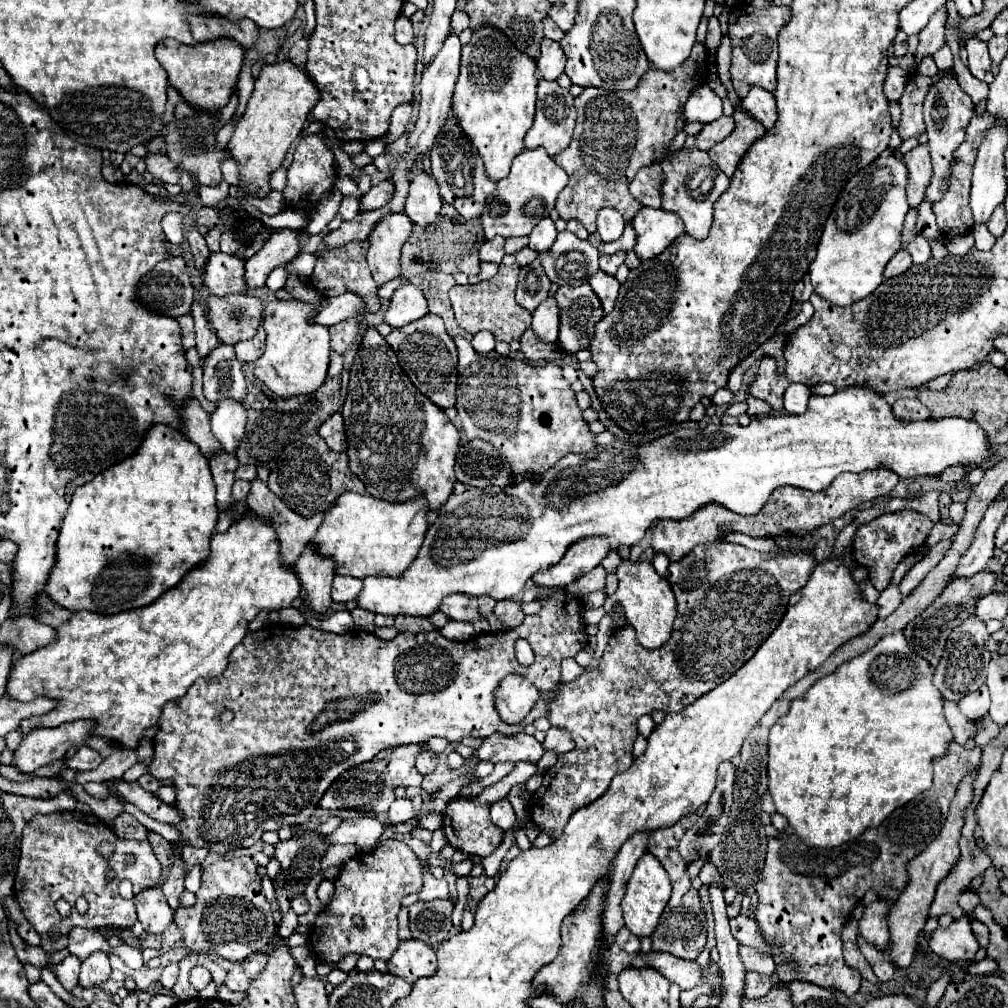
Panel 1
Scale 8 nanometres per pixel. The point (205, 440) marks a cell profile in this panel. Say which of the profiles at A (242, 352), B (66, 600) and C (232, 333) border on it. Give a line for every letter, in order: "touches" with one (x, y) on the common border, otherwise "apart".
A: apart
B: touches (195, 445)
C: apart

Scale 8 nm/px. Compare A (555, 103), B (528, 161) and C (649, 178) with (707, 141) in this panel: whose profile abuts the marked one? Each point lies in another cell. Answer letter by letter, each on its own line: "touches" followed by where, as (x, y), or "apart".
A: apart
B: apart
C: apart

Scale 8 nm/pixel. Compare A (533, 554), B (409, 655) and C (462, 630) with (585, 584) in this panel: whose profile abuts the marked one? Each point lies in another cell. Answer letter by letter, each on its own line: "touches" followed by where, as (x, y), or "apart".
A: apart
B: touches (573, 595)
C: apart

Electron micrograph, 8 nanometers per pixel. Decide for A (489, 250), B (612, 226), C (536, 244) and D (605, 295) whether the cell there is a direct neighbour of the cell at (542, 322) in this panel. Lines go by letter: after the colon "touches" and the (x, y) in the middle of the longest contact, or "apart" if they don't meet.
A: apart
B: apart
C: apart
D: apart

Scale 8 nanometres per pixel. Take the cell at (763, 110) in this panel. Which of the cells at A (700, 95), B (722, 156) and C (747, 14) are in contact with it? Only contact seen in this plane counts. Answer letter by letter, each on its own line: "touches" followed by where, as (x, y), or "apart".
A: apart
B: touches (753, 118)
C: touches (759, 87)

